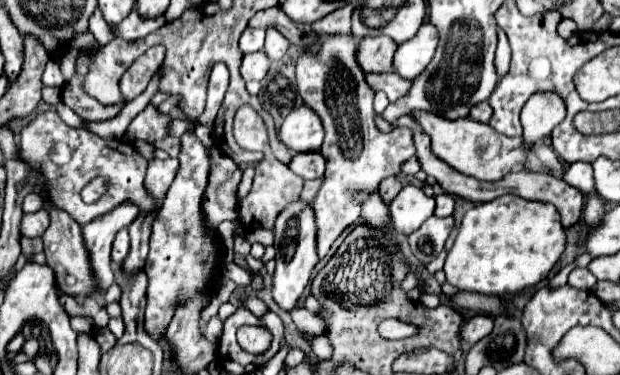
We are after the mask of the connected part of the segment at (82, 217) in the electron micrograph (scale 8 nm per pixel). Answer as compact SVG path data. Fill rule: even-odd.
M44 112L22 130L20 156L34 170L46 176L46 190L50 194L50 200L58 208L66 210L80 226L108 214L110 210L114 210L114 206L118 208L124 202L136 204L142 214L154 212L154 198L144 186L148 160L128 142L98 138L84 128L70 128L56 112ZM94 176L106 176L110 180L110 188L98 202L84 204L80 190Z

